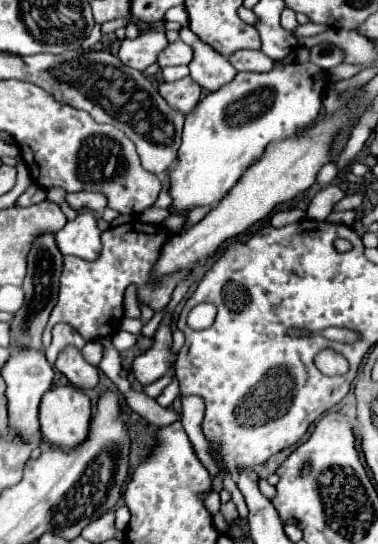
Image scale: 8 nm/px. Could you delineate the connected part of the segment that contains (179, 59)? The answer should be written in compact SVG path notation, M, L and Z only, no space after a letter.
M181 40L177 42L171 42L161 54L159 54L159 66L165 68L165 66L183 66L183 64L189 64L193 60L193 48L183 44Z

